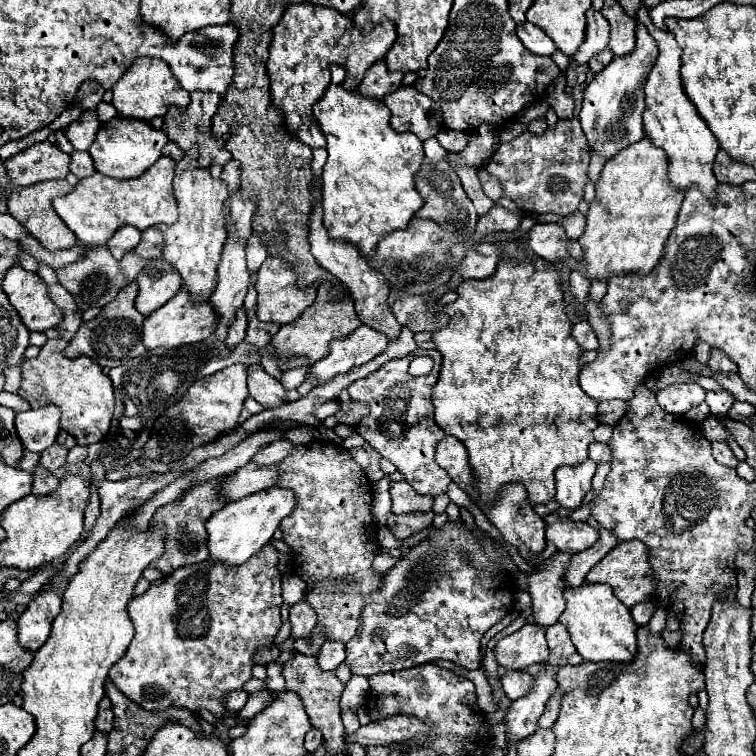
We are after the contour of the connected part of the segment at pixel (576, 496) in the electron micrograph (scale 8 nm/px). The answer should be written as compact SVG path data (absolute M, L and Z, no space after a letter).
M590 458L574 468L566 468L566 466L558 468L556 470L556 496L554 496L558 506L566 510L578 510L582 506L584 496L590 490L594 472L596 472L596 464Z

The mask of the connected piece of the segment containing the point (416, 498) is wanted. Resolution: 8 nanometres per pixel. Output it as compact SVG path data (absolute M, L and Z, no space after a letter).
M392 482L390 484L392 496L392 512L394 514L408 514L408 512L428 512L432 510L432 496L420 496L412 490L408 482Z

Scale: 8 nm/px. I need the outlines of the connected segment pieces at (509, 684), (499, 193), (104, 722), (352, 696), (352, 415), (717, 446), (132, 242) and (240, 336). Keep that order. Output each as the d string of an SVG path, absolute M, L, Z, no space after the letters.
M506 672L502 676L502 688L510 700L522 698L534 684L534 678L528 672Z
M480 168L480 184L482 184L484 194L488 198L492 198L494 202L498 202L504 196L504 190L500 188L500 182L492 174L488 174L486 168Z
M104 696L102 700L100 700L100 708L98 708L98 716L96 716L96 730L98 732L102 732L102 734L108 734L110 730L112 730L112 718L114 718L114 714L112 714L112 704L110 704L110 698L108 696Z
M352 676L350 682L346 684L344 694L342 694L340 708L356 712L358 706L360 706L360 702L364 700L366 692L368 692L368 678L364 678L364 676Z
M348 400L348 404L342 404L342 406L340 406L340 410L336 412L336 416L338 416L340 422L346 422L346 424L356 426L356 424L360 422L360 416L364 416L366 412L368 412L366 406L356 404L354 400Z
M712 442L712 456L714 456L716 462L720 462L724 466L730 466L730 468L738 466L736 456L732 454L732 450L730 450L730 446L726 442Z
M122 226L110 240L108 240L108 250L112 252L112 256L116 260L122 260L122 256L130 250L134 250L138 246L142 238L142 232L138 228L132 228L132 226Z
M244 308L238 310L236 314L236 320L232 322L232 326L228 328L228 338L226 338L226 346L228 348L236 348L246 336L246 314L244 314Z

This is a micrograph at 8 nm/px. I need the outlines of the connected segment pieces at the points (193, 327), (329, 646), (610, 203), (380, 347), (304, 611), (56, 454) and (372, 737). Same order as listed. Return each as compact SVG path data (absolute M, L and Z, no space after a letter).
M180 290L172 300L168 300L164 306L160 306L156 312L152 312L142 326L142 344L146 350L154 348L182 348L188 344L196 344L208 338L208 334L216 328L216 314L208 302L192 304L190 294L186 290Z
M326 640L318 652L318 664L322 670L336 670L344 662L344 644Z
M648 138L606 160L596 182L596 198L586 214L586 230L578 238L584 252L584 276L590 282L606 282L616 274L648 274L662 256L682 200L684 194L670 188L666 152Z
M362 324L348 338L334 340L330 344L328 356L308 368L308 378L314 378L314 386L326 384L334 376L370 362L374 356L384 352L386 346L388 338L382 332L376 332L370 326Z
M298 602L290 608L290 624L292 624L292 632L290 638L298 640L298 638L308 638L310 632L316 626L316 614L310 608L308 602Z
M52 444L50 448L46 448L40 456L40 466L44 468L44 470L48 470L48 472L54 472L54 470L58 470L64 462L66 462L66 454L68 454L68 450L64 448L64 446L60 446L60 444Z
M392 716L380 722L372 722L368 726L360 726L354 734L346 734L346 744L360 744L368 746L388 746L392 742L406 742L406 740L424 740L430 728L420 720L408 716Z

